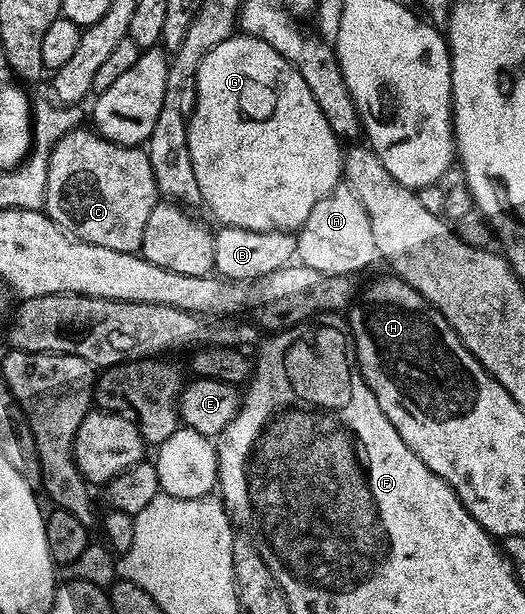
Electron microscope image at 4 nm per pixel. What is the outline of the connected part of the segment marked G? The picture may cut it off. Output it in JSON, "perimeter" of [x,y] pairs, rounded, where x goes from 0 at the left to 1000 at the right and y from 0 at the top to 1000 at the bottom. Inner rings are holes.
{"perimeter":[[[448,55],[417,68],[417,75],[410,75],[410,81],[402,81],[394,94],[387,94],[375,122],[375,164],[368,174],[368,187],[360,191],[356,238],[364,244],[364,270],[371,270],[371,296],[379,296],[383,332],[398,337],[400,349],[415,358],[411,363],[430,371],[564,379],[566,373],[577,368],[577,362],[585,362],[585,349],[592,349],[600,329],[608,329],[608,322],[621,319],[653,293],[651,230],[634,217],[630,205],[623,205],[623,192],[615,192],[615,179],[608,179],[608,166],[600,166],[592,147],[585,147],[585,134],[577,134],[570,114],[562,114],[562,107],[554,107],[554,101],[547,101],[547,94],[531,88],[531,81],[516,81],[509,68],[484,59]]]}

